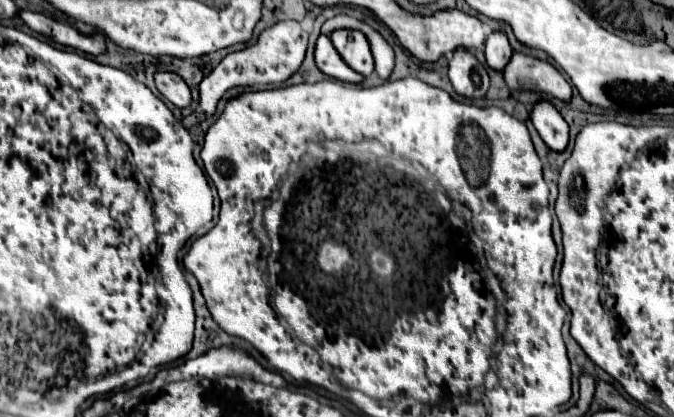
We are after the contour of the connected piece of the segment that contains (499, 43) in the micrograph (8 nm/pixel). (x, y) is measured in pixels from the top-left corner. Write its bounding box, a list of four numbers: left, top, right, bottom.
[484,31,512,71]

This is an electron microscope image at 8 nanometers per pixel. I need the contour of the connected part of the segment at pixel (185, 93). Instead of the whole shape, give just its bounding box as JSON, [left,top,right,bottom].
[156,73,192,109]

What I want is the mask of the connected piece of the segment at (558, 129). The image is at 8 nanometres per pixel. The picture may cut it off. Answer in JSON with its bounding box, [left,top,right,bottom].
[530,101,568,151]

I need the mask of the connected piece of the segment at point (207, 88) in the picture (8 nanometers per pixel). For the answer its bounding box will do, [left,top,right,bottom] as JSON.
[200,21,308,115]

